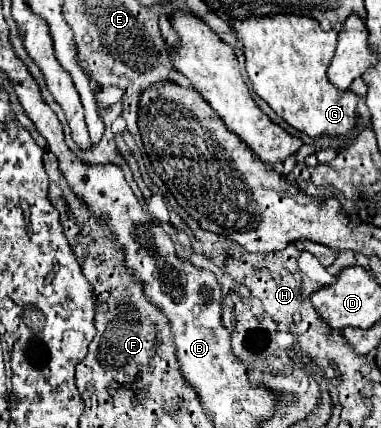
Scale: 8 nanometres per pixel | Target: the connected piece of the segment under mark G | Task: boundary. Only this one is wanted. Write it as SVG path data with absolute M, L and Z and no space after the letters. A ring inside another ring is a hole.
M267 16L263 20L233 20L243 42L247 74L253 90L295 130L319 136L349 136L357 124L359 96L335 88L327 78L327 68L337 48L337 32L321 30L319 22L305 16Z

